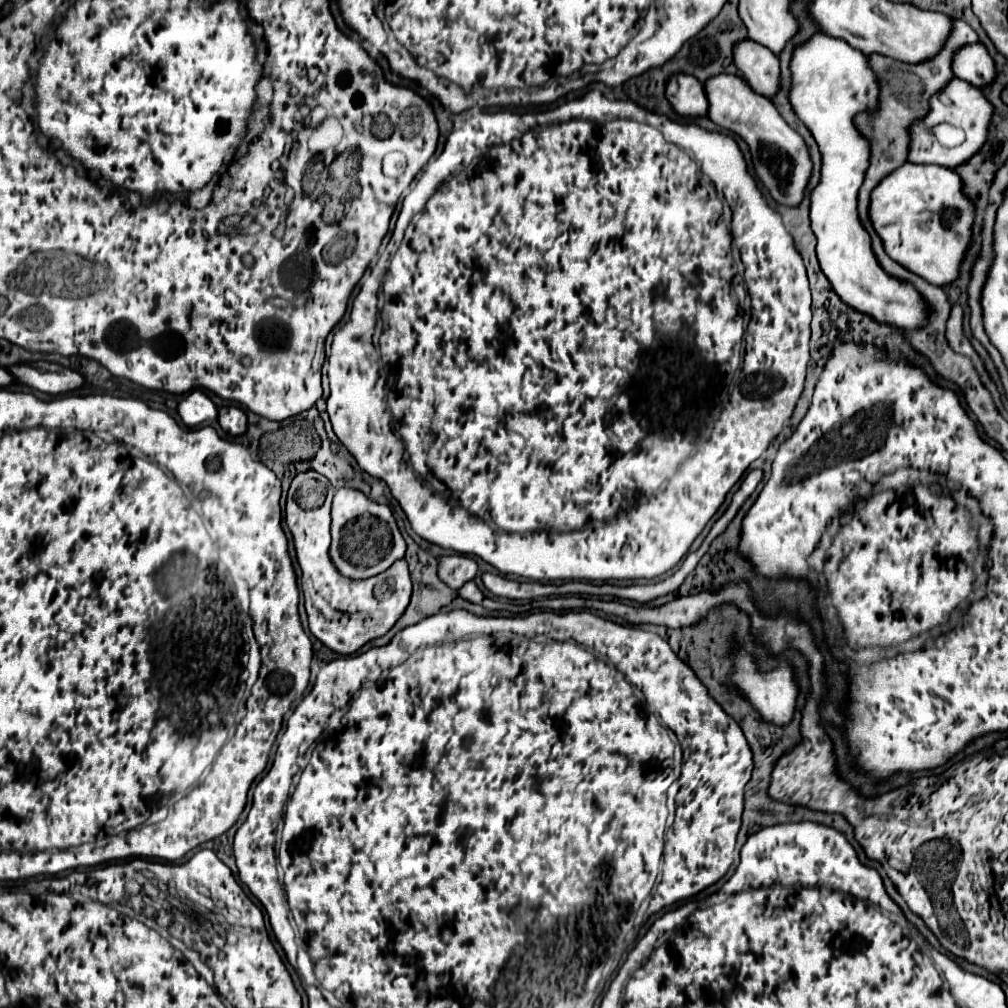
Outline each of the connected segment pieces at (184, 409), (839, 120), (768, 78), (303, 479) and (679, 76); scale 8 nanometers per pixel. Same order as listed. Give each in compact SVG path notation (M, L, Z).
M192 391L188 393L188 397L184 397L178 405L178 415L182 417L186 427L196 427L204 421L216 419L218 409L216 405L202 393L202 391Z
M814 33L794 49L790 71L794 81L794 99L790 99L790 105L814 135L822 155L820 181L810 191L810 227L818 239L816 255L822 273L832 283L836 295L852 309L900 329L922 325L926 321L922 297L914 293L912 285L894 281L894 277L882 271L870 249L870 235L858 221L856 199L870 153L866 139L854 129L852 117L858 111L874 109L878 99L874 73L870 73L864 53L838 37Z
M742 39L734 45L734 65L738 71L742 71L748 85L764 95L772 97L778 91L778 75L780 75L780 63L770 49L764 49L760 43L752 39Z
M312 469L298 473L292 479L286 497L286 525L294 537L296 559L302 569L302 591L306 597L310 633L328 649L340 655L352 655L394 627L410 603L412 581L404 559L366 581L346 581L346 577L338 577L338 571L330 565L328 557L332 495L334 487L324 475Z
M676 73L666 81L666 97L680 115L706 115L708 105L704 87L688 73Z

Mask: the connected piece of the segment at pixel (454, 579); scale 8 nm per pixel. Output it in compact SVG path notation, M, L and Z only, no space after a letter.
M442 555L438 559L438 577L452 589L460 589L476 577L476 561L466 555Z

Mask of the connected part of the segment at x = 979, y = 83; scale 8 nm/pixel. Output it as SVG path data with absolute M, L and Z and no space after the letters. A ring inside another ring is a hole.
M970 43L954 51L952 73L974 87L984 87L994 79L996 69L986 47L982 43Z

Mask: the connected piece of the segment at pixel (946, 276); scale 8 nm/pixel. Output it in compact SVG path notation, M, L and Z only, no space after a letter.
M908 163L894 169L890 175L880 181L870 195L870 221L876 229L876 233L882 239L884 251L888 257L892 257L902 267L910 269L912 273L920 275L922 279L934 283L934 285L946 285L958 277L958 267L962 261L962 255L970 243L970 227L974 221L974 207L966 197L962 197L962 181L958 181L958 175L942 165L914 165Z

